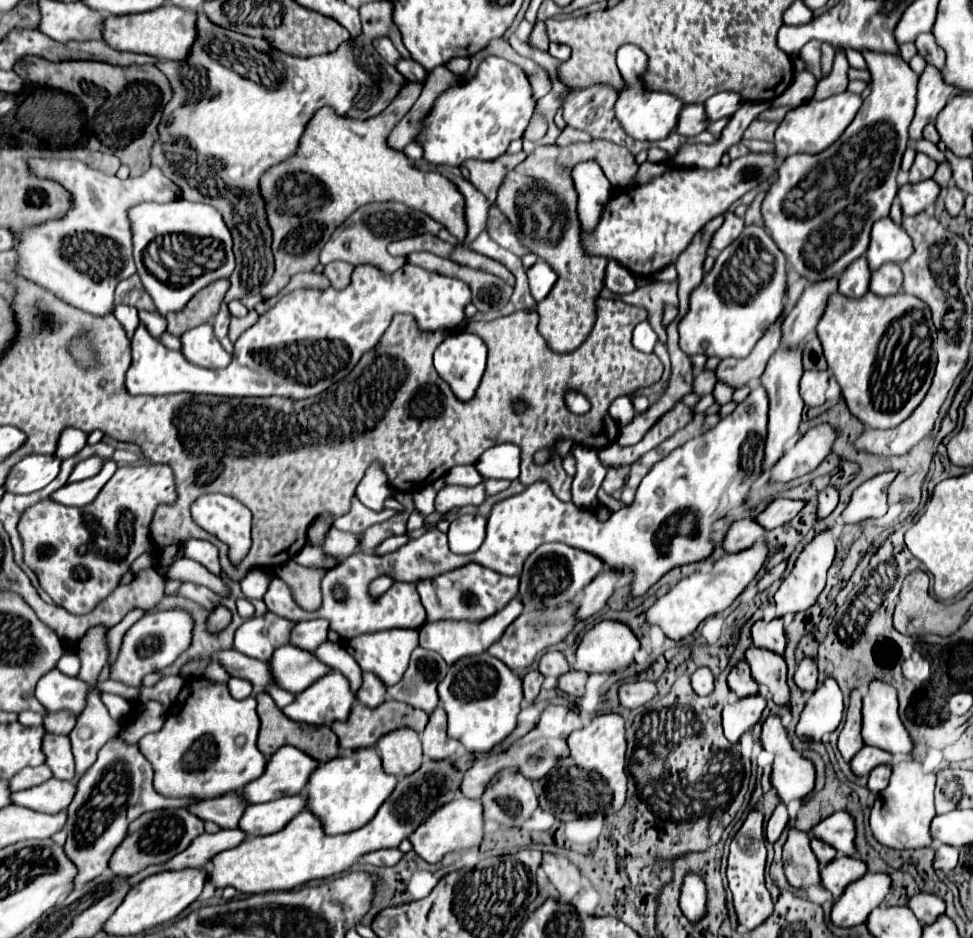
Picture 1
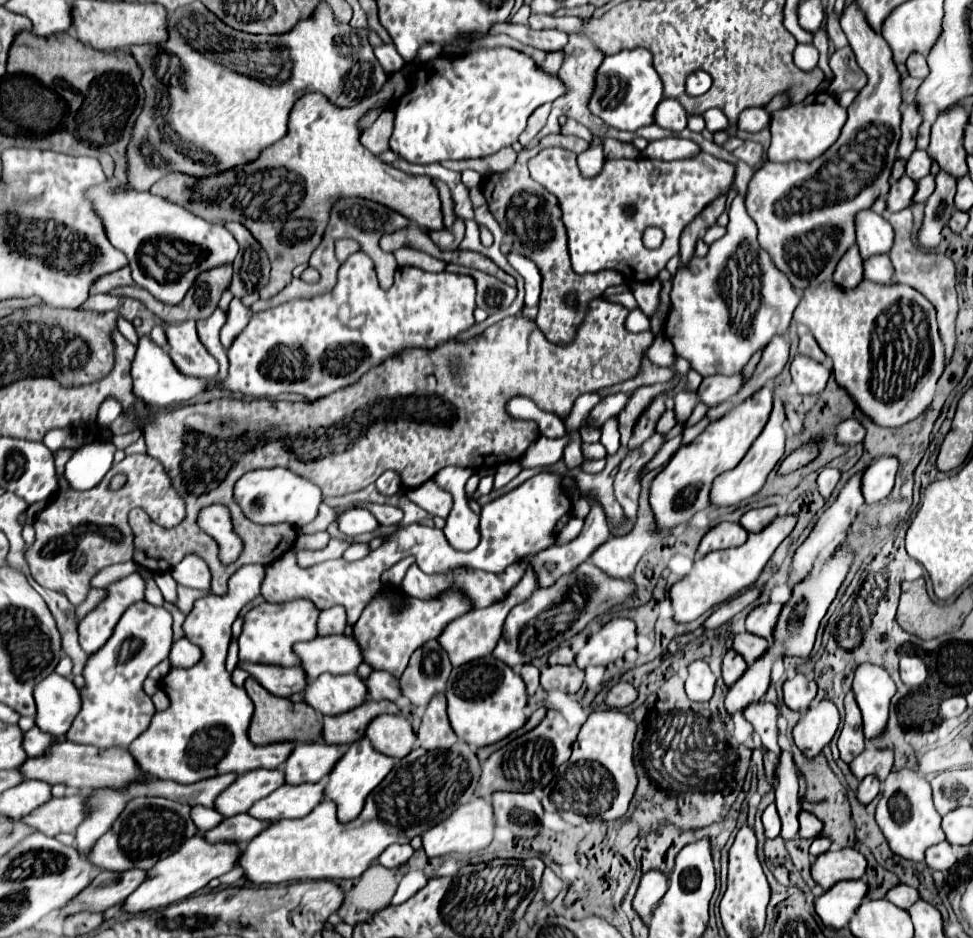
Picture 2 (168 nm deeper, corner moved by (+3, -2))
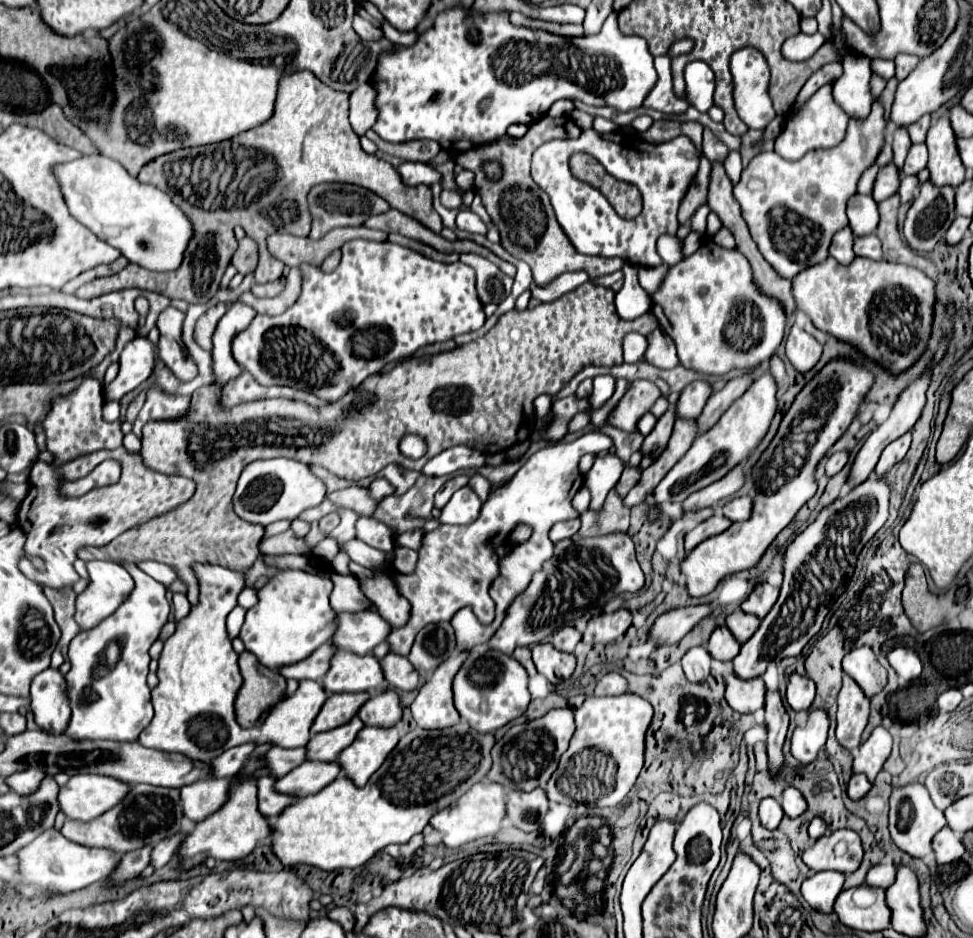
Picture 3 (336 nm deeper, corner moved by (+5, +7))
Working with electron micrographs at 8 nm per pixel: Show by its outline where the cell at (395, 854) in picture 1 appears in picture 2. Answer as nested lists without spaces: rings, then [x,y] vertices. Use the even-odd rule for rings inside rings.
[[[391,845],[387,851],[383,851],[383,855],[377,857],[377,863],[391,869],[391,867],[403,865],[411,855],[413,855],[411,845]]]

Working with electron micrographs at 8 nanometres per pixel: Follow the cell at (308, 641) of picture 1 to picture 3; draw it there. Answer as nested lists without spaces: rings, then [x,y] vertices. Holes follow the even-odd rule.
[[[333,572],[331,580],[335,582],[331,592],[331,606],[335,612],[361,612],[373,606],[373,602],[363,594],[355,576],[341,576]]]

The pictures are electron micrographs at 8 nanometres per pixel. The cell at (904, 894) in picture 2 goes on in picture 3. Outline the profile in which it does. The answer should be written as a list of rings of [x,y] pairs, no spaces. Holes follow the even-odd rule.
[[[889,858],[881,860],[879,864],[871,866],[867,876],[865,876],[865,884],[867,886],[879,886],[879,888],[887,888],[891,882],[893,882],[893,872],[895,872],[895,866]]]

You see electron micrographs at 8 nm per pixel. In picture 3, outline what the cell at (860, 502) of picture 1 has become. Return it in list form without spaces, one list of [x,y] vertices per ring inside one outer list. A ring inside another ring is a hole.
[[[911,432],[899,436],[891,444],[887,444],[885,450],[883,450],[883,454],[881,454],[881,458],[879,458],[879,462],[877,462],[877,466],[875,466],[875,474],[881,476],[887,470],[891,470],[891,466],[895,466],[899,460],[905,458],[909,446],[911,446]]]

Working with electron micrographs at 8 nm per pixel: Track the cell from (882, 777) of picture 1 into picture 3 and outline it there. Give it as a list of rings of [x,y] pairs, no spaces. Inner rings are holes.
[[[853,774],[847,784],[847,796],[851,800],[859,800],[869,792],[869,788],[871,788],[871,782],[867,780],[865,774]]]

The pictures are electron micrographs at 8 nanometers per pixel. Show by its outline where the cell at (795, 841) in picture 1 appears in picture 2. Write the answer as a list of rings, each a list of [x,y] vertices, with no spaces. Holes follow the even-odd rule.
[[[783,753],[777,763],[777,775],[779,775],[779,787],[775,791],[775,805],[783,823],[781,837],[785,841],[793,841],[799,835],[799,785],[797,785],[797,767],[789,753]]]

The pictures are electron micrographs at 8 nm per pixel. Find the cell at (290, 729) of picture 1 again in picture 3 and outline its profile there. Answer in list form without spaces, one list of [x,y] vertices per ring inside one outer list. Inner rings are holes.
[[[243,650],[239,654],[239,668],[243,684],[235,698],[237,724],[243,728],[253,728],[259,714],[275,706],[285,692],[285,678],[271,668],[265,668],[253,652]]]

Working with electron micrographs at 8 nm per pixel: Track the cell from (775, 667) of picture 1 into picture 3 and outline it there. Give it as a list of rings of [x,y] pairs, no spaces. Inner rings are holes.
[[[735,610],[733,614],[729,614],[725,618],[725,626],[731,630],[731,634],[737,638],[737,642],[745,642],[749,640],[749,636],[753,636],[753,632],[759,628],[759,618],[753,614],[745,614],[743,610]]]

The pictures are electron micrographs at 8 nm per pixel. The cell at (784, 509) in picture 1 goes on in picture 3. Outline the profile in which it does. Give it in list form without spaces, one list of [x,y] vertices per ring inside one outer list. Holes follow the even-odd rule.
[[[741,496],[741,498],[733,498],[731,502],[727,502],[723,506],[723,516],[729,518],[731,522],[739,522],[739,520],[747,520],[749,512],[751,512],[751,504],[753,500],[749,496]]]

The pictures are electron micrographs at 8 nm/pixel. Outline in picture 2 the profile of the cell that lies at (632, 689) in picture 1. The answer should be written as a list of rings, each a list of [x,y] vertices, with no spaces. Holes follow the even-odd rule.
[[[619,681],[619,683],[617,683],[617,685],[613,685],[613,687],[611,687],[611,691],[607,693],[605,703],[607,703],[609,707],[621,709],[621,707],[631,705],[635,699],[637,699],[637,689],[635,689],[631,683]]]

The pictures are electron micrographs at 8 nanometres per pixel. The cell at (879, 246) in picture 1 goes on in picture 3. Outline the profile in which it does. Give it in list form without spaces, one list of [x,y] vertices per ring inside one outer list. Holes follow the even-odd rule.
[[[863,194],[851,196],[847,202],[847,218],[855,236],[873,234],[877,230],[877,220],[879,220],[877,202],[871,196]]]

